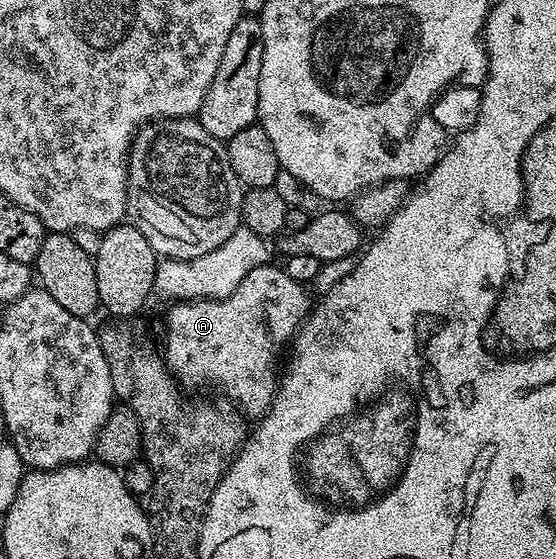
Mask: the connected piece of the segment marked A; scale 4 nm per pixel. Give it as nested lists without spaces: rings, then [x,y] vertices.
[[[268,263],[253,267],[241,279],[241,287],[222,301],[172,304],[163,325],[167,346],[161,349],[171,376],[188,390],[212,385],[236,401],[248,418],[262,417],[275,398],[281,358],[313,308],[312,294],[303,289],[300,282],[289,279],[286,268]]]

